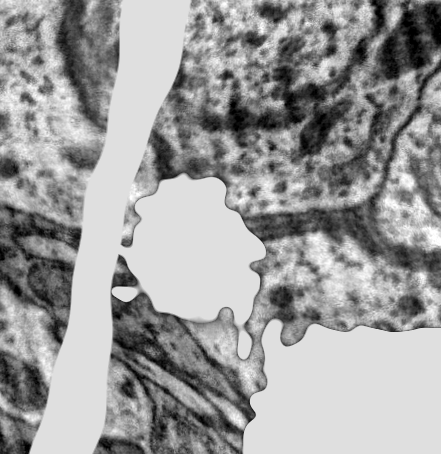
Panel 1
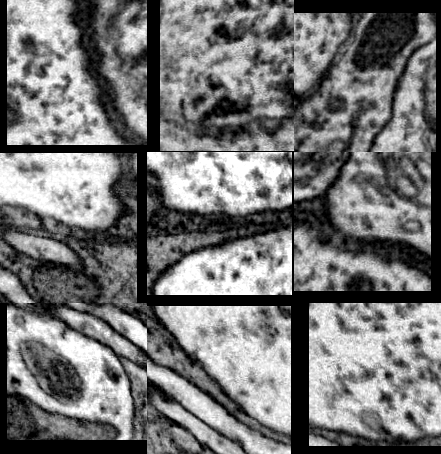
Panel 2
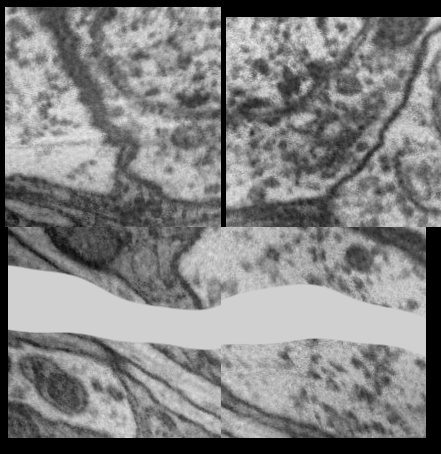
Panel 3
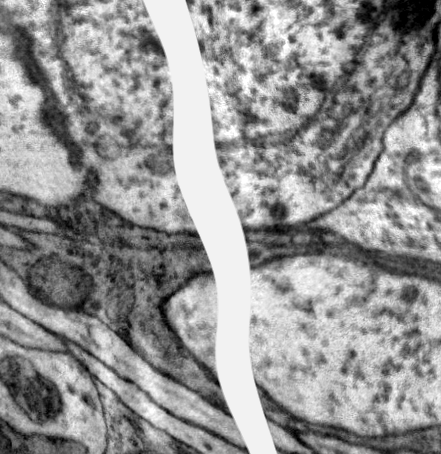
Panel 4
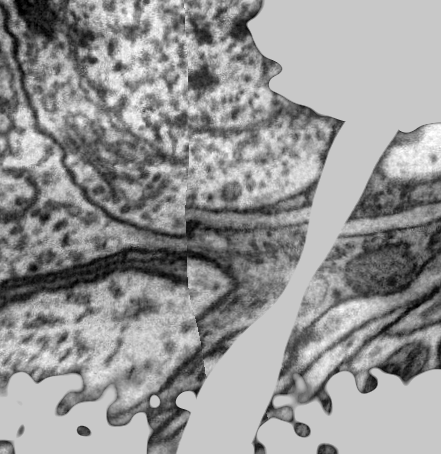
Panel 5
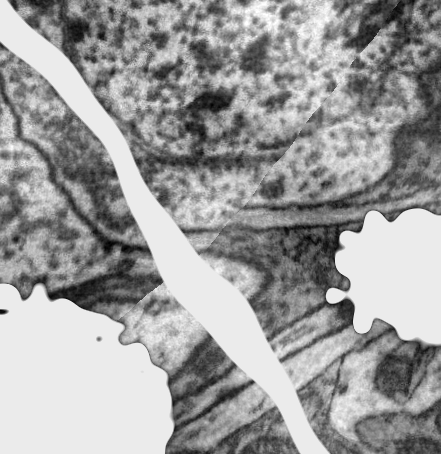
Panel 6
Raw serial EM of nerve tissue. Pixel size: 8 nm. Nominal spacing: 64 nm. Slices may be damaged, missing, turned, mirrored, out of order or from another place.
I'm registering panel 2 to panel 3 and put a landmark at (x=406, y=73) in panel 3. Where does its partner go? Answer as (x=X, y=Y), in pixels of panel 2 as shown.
(x=394, y=84)

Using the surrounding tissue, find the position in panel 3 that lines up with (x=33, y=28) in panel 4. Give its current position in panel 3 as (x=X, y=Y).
(x=61, y=27)

